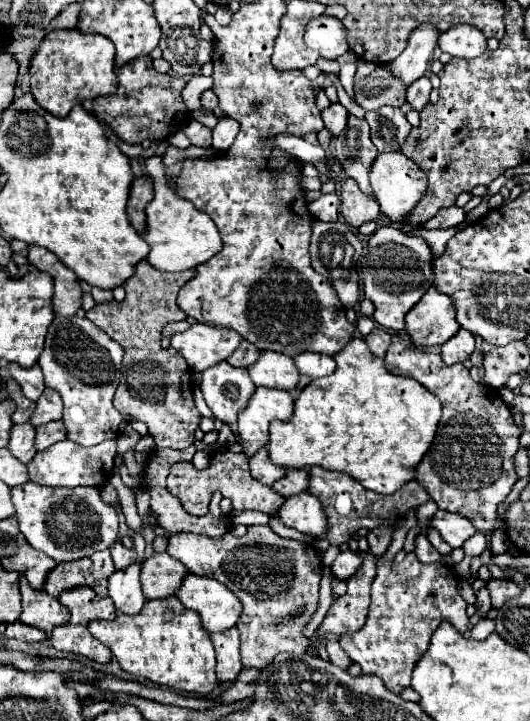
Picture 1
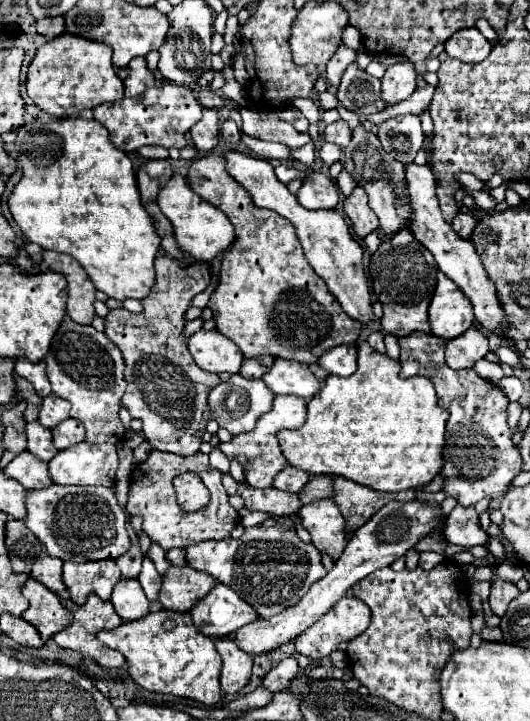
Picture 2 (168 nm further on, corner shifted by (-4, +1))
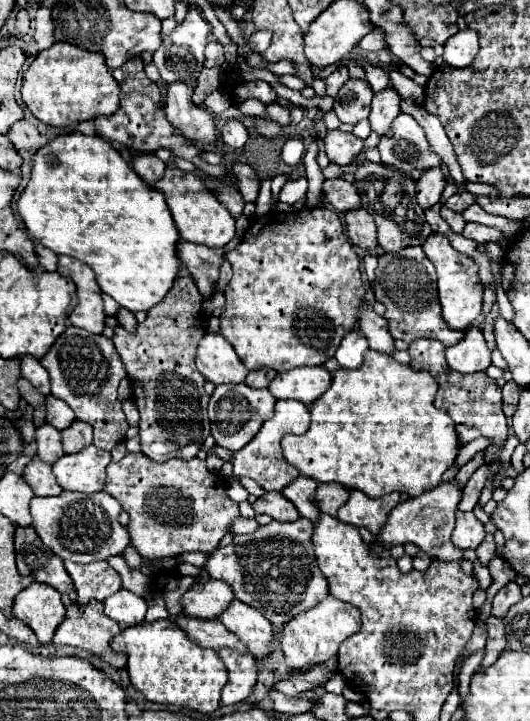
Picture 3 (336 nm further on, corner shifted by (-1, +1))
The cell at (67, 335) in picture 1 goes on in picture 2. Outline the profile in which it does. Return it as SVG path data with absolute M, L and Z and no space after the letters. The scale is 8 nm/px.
M65 318L51 342L45 364L53 394L69 400L73 404L71 418L79 420L85 426L85 442L119 444L125 440L125 428L119 420L119 400L127 384L123 376L125 362L121 350L103 332L97 332L93 326L77 324L71 318Z

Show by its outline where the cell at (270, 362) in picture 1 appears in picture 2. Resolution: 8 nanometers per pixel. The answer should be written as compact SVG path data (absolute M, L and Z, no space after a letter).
M275 358L271 370L261 380L275 394L293 394L307 400L321 388L321 382L303 364L287 362L285 358Z

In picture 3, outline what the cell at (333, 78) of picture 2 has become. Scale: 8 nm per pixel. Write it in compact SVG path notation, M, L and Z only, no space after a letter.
M338 66L328 78L326 78L326 94L336 98L340 86L344 86L344 82L348 82L348 68L346 66Z

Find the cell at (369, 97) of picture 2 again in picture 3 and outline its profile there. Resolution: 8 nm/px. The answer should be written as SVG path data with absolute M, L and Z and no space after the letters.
M348 80L338 92L334 112L340 118L340 122L356 124L368 118L370 102L372 102L372 88L362 80Z

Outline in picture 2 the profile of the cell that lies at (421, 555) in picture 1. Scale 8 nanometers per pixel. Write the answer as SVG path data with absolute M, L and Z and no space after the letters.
M421 552L421 560L419 560L419 566L425 568L425 570L431 570L433 566L437 566L439 562L443 560L441 554L435 554L435 552Z

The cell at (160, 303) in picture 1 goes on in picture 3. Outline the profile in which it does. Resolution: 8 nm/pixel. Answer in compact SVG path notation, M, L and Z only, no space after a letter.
M190 276L176 280L174 288L168 292L160 306L154 306L148 312L148 318L138 324L136 334L126 332L122 326L114 330L114 346L126 366L128 378L134 390L134 402L140 412L140 442L142 454L154 462L166 462L170 458L188 460L194 458L202 448L204 440L210 436L210 422L206 414L208 394L204 392L204 376L196 370L196 346L204 338L204 314L202 314L202 296L196 288L196 282Z

